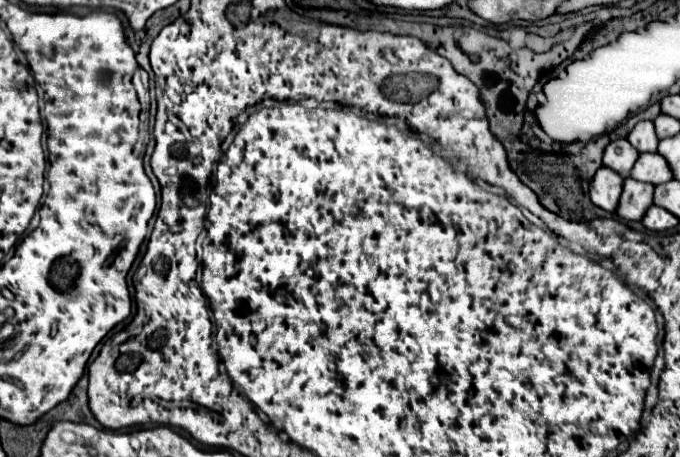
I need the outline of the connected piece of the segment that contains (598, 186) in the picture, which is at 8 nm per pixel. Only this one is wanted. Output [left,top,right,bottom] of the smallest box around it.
[590,167,624,211]

